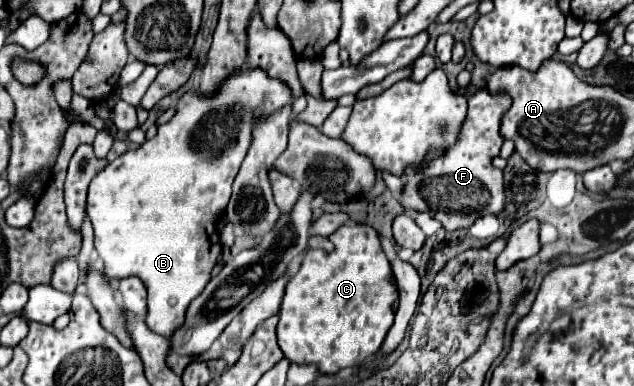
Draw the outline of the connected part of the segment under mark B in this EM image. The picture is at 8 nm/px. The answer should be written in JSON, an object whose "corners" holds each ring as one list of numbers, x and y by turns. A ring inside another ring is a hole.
{"corners":[[245,68,235,72,223,88,211,100,203,100,199,92,183,94,177,104,177,114,167,122,159,126,159,132,155,138,147,140,137,150,129,150,123,156,109,162,89,184,89,196,87,196,87,214,91,216,93,230,95,230,95,250,99,258,105,262,103,274,109,280,121,280,127,276,137,276,145,288,147,288,147,316,145,324,169,338,179,324,185,320,187,306,203,288,207,286,207,280,211,280,211,270,217,262,217,256,221,254,221,240,219,232,215,232,215,216,219,212,225,212,227,200,231,196,231,184,235,180,235,172,239,172,239,166,243,162,243,156,247,154,247,144,251,140,251,116,257,116,253,108,265,106,265,114,273,112,273,108,283,108,285,104,293,104,293,112,299,114,307,106,305,96,293,98,291,90,287,90,279,80,271,80,265,76,265,72,259,72,257,68],[220,115,221,121,230,119,237,122,237,132,233,130,231,140,222,148,220,156,215,155,213,149,195,149,191,141,193,134,203,128,203,124,210,118]]}

